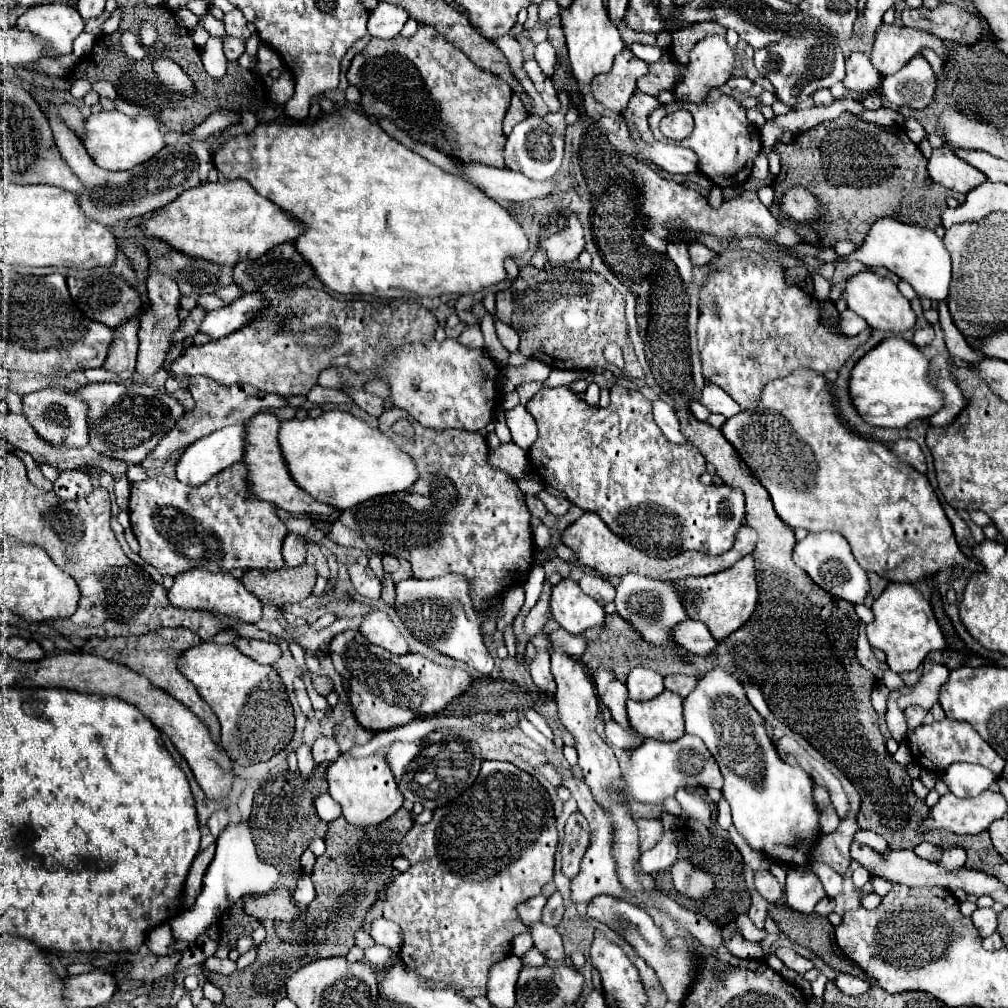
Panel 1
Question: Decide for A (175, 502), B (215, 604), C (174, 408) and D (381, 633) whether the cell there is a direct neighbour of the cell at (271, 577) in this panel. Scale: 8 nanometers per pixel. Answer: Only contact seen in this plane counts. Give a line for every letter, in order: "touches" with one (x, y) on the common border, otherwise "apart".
A: touches (265, 568)
B: touches (250, 591)
C: apart
D: apart

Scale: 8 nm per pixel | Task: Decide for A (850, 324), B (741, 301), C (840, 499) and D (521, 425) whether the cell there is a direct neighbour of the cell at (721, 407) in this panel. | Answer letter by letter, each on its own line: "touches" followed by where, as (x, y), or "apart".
A: apart
B: touches (726, 393)
C: touches (736, 414)
D: apart

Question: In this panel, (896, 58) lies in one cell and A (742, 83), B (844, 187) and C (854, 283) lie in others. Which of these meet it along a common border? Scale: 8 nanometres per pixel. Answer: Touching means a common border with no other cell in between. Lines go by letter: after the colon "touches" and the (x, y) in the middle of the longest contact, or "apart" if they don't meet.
A: apart
B: apart
C: apart

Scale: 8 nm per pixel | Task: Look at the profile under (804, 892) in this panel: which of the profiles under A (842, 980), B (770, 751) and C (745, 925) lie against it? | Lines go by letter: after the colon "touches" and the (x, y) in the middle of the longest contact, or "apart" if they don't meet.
A: apart
B: touches (811, 872)
C: apart

